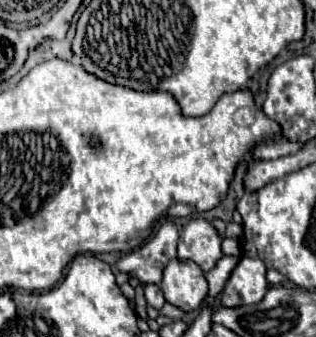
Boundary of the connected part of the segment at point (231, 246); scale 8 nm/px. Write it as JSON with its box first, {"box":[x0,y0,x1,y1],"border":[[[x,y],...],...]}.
{"box":[222,238,242,256],"border":[[[224,238],[224,240],[222,240],[222,252],[224,252],[226,256],[240,256],[240,254],[242,254],[240,242],[234,240],[234,238]]]}

